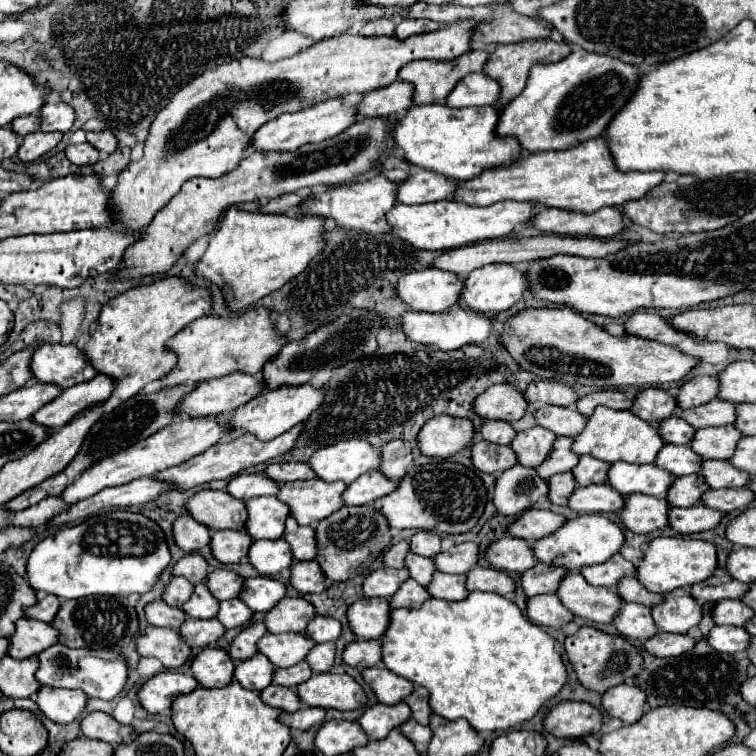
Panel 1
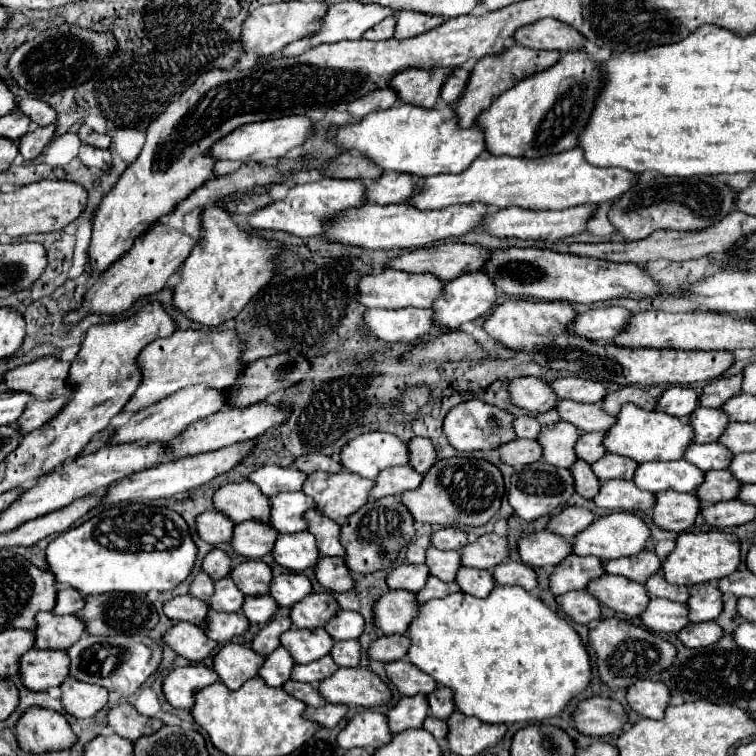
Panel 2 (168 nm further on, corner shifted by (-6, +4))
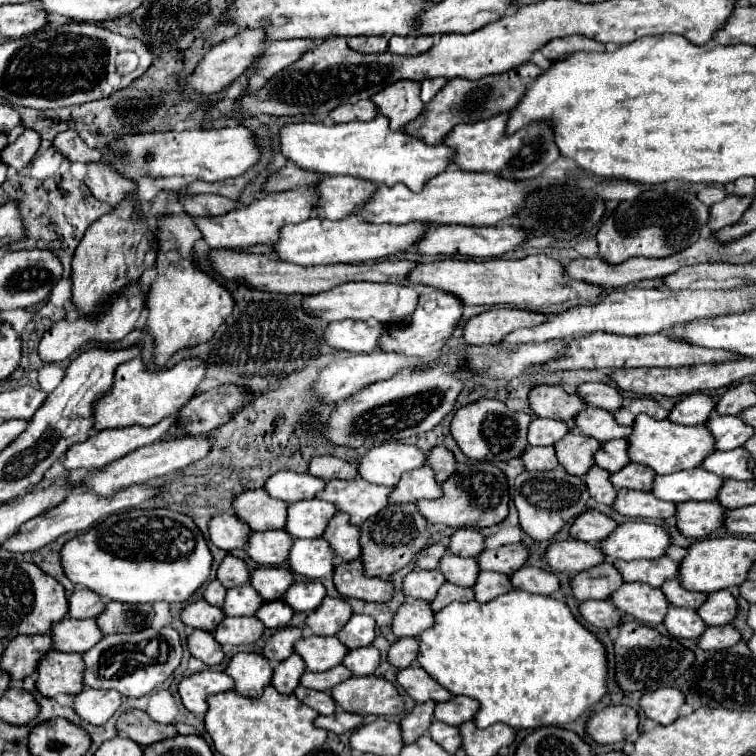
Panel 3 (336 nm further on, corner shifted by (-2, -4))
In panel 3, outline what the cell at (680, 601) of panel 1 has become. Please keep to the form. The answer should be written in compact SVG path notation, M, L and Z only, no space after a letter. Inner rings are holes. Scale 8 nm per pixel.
M717 591L717 593L707 595L705 605L701 605L697 613L703 617L707 627L727 625L737 613L737 601L729 591Z

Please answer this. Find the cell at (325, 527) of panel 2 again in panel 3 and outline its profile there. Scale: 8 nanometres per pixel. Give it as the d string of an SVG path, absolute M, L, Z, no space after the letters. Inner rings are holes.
M335 513L333 521L329 521L323 539L331 545L333 553L341 561L353 561L361 555L359 547L359 527L349 525L349 517L345 513Z

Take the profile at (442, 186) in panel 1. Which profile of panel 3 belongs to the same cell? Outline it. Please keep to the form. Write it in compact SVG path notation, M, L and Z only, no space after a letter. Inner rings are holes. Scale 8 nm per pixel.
M323 177L317 191L319 207L315 213L325 213L327 219L345 219L361 213L365 201L377 191L377 185L371 181L357 181L357 177Z

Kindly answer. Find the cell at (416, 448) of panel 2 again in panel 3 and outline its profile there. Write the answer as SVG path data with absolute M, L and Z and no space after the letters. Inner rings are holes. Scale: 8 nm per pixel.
M433 447L431 451L427 451L427 465L437 473L437 483L445 481L453 471L455 471L455 459L453 453L445 447Z

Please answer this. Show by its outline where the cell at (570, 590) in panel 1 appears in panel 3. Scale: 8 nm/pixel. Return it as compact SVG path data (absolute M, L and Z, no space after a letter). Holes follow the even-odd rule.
M623 583L611 593L609 601L621 613L631 615L645 625L659 625L669 607L661 589L653 589L645 583Z

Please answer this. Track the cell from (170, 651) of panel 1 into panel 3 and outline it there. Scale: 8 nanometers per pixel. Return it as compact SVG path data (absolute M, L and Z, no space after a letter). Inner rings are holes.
M195 629L189 637L187 637L187 647L189 653L197 659L201 659L205 665L217 665L223 661L223 649L221 645L213 639L213 635L209 631L201 631Z

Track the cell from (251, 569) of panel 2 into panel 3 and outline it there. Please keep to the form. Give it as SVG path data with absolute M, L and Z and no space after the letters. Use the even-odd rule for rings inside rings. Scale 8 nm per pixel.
M259 567L249 575L249 583L257 593L261 593L263 601L277 601L283 599L283 593L293 583L293 575L287 569L277 567Z

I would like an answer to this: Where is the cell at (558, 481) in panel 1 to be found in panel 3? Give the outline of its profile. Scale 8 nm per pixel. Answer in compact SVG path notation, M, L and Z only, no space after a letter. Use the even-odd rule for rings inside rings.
M599 467L589 469L589 475L585 475L585 485L589 489L589 495L597 503L611 505L617 497L617 489L609 483L609 473L605 469L599 469Z

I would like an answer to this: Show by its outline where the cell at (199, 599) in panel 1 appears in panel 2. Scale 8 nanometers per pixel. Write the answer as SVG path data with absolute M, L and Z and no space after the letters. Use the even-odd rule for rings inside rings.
M225 577L221 581L215 581L217 589L215 595L209 599L211 609L215 611L241 611L245 595L239 591L239 587L233 583L231 577Z

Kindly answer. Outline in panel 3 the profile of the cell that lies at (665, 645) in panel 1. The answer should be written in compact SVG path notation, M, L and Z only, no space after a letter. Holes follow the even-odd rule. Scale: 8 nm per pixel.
M731 625L707 627L705 633L697 639L697 647L703 651L717 651L735 645L739 639L741 639L739 631L735 631Z

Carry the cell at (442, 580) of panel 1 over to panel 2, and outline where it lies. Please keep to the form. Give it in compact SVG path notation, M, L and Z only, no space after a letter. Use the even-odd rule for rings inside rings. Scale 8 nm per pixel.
M461 567L457 573L457 583L461 585L461 591L475 597L487 597L495 587L493 571L473 567Z

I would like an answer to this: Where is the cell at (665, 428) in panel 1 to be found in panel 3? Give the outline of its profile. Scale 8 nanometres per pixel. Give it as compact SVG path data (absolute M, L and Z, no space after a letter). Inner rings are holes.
M711 415L707 421L707 429L715 439L717 451L731 451L741 447L755 431L745 425L739 417L731 415Z

